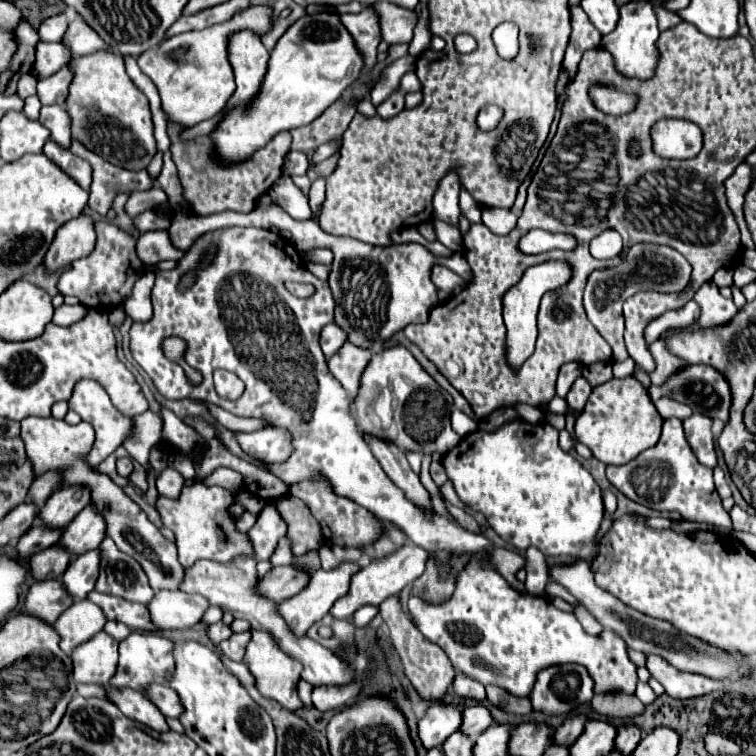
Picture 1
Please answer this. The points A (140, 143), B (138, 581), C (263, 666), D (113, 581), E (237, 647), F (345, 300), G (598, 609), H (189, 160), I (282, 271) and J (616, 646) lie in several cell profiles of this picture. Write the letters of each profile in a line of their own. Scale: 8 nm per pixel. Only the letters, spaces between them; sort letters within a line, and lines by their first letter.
A
B D
C
E
F
G
H
I
J

